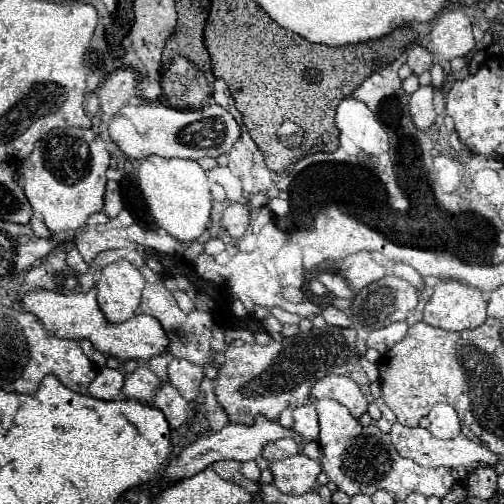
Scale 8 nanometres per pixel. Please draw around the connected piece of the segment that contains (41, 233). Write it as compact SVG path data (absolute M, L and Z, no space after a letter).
M33 213L29 227L33 229L33 233L35 233L37 237L49 237L49 231L47 231L47 227L45 227L45 223L43 223L43 219L41 219L39 213Z

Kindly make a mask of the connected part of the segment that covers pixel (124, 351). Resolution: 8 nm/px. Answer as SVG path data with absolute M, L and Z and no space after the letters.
M91 289L89 293L77 293L77 295L63 295L63 293L55 293L55 291L33 291L21 297L21 307L27 309L29 313L35 313L35 317L39 317L43 321L43 327L47 329L47 333L51 333L53 337L61 337L61 339L87 339L93 343L95 349L103 351L105 355L117 357L117 359L151 359L155 355L165 353L167 347L167 333L163 331L163 327L159 325L159 321L151 315L133 315L131 319L123 321L123 323L111 323L105 319L105 315L101 313L101 309L97 307L97 299L95 299L95 289Z

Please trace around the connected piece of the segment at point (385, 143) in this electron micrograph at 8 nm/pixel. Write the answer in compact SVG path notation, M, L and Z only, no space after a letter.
M345 97L337 107L337 127L343 135L351 137L353 143L367 155L379 157L389 149L389 135L373 115L373 111L355 97Z

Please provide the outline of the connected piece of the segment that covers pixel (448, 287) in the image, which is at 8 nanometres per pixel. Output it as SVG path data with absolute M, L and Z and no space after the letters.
M457 279L437 283L435 293L425 305L423 321L447 331L475 329L487 319L483 293Z

